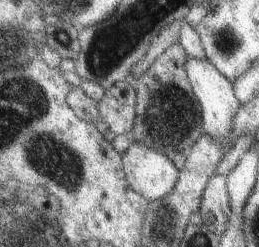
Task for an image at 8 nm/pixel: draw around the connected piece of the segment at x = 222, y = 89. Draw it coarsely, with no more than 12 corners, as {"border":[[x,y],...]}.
{"border":[[209,58],[186,68],[202,105],[205,134],[227,155],[243,103]]}

